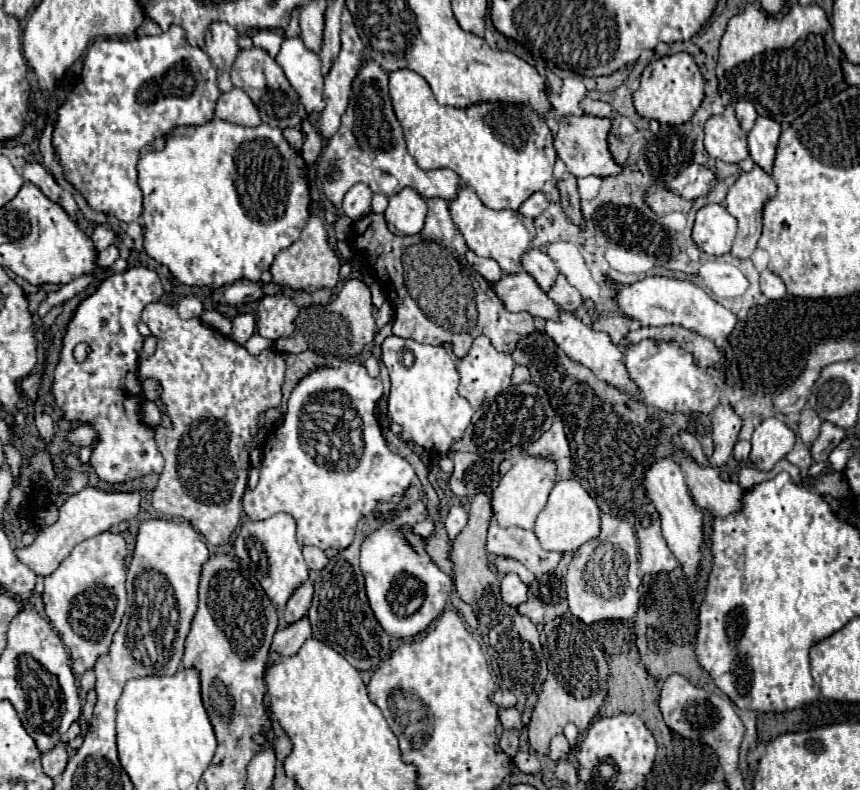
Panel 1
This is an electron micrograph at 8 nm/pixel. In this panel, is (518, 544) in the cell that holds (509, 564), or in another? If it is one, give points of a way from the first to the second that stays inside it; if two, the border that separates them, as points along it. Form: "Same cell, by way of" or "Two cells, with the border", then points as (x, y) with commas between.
Two cells, with the border (493, 557), (501, 555), (515, 558), (515, 560), (521, 562), (525, 568), (528, 568), (540, 578)

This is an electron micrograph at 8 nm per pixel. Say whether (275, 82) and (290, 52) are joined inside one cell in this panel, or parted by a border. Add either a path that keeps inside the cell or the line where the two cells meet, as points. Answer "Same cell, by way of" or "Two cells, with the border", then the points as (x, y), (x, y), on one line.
Two cells, with the border (275, 59), (275, 62), (283, 69), (291, 86), (299, 94), (299, 98), (309, 117)

